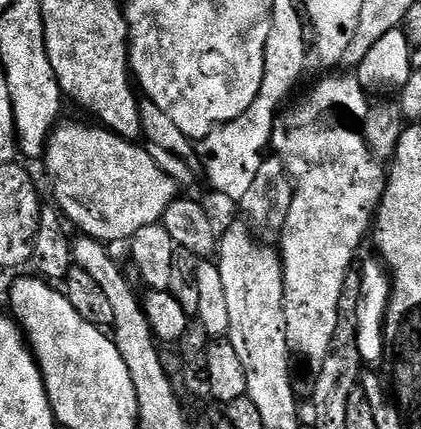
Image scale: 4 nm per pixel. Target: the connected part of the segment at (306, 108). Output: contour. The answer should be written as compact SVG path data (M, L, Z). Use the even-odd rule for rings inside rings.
M357 76L350 77L330 77L327 81L322 81L303 101L298 101L294 106L281 110L280 116L274 123L274 140L272 149L277 156L281 157L282 164L286 166L286 172L290 174L291 181L295 177L302 177L302 193L296 189L294 194L298 197L298 201L292 199L292 207L290 214L286 220L286 227L289 233L294 233L294 237L298 237L298 241L294 241L294 237L290 237L290 241L280 241L280 256L290 257L290 277L282 277L284 279L284 319L286 320L286 333L290 336L290 344L302 357L307 357L308 360L314 363L320 363L330 354L334 348L334 336L338 330L338 319L340 307L340 295L344 291L344 279L348 275L348 271L355 264L354 256L358 253L358 248L362 245L362 240L366 237L366 232L371 232L372 229L372 214L377 210L382 203L382 193L386 190L386 179L388 176L387 170L383 168L380 162L370 153L369 147L366 146L366 140L362 138L359 132L362 120L366 118L366 112L370 110L371 102L368 100L368 95L360 87Z

